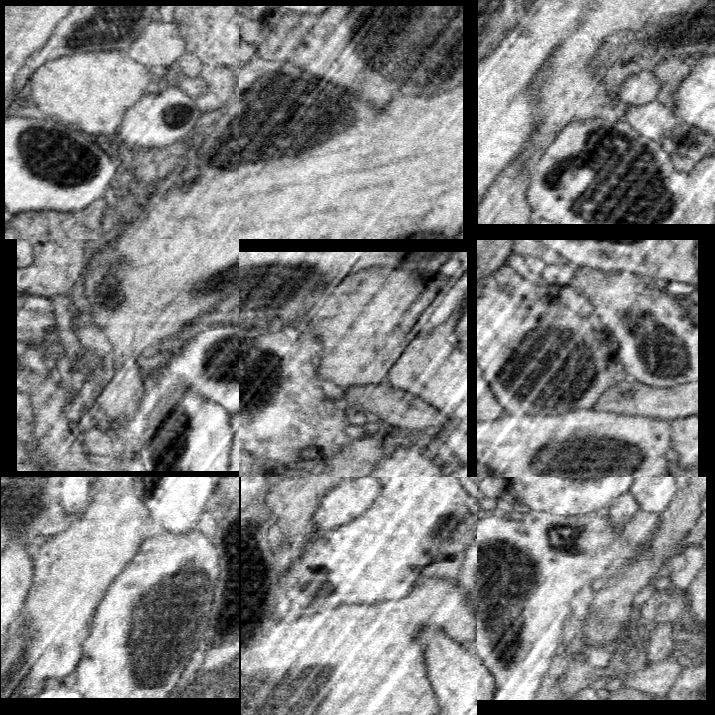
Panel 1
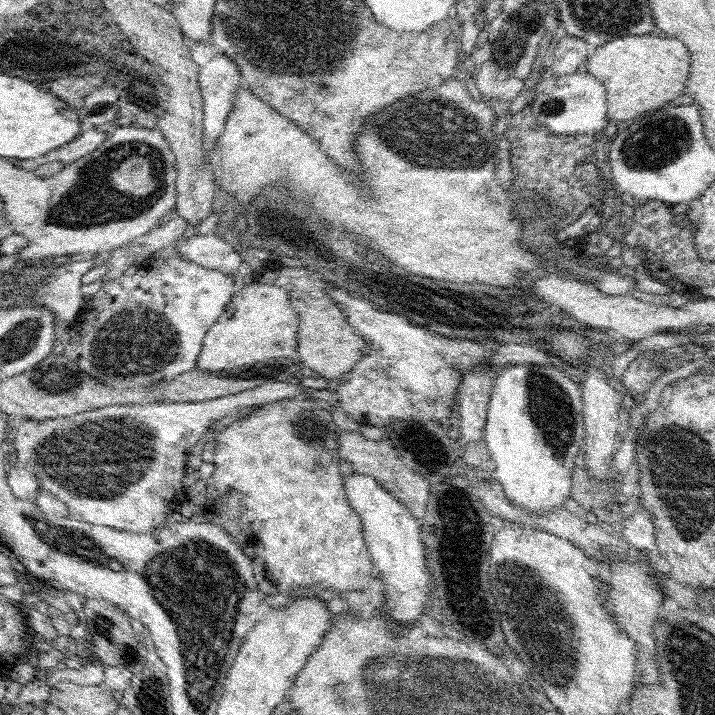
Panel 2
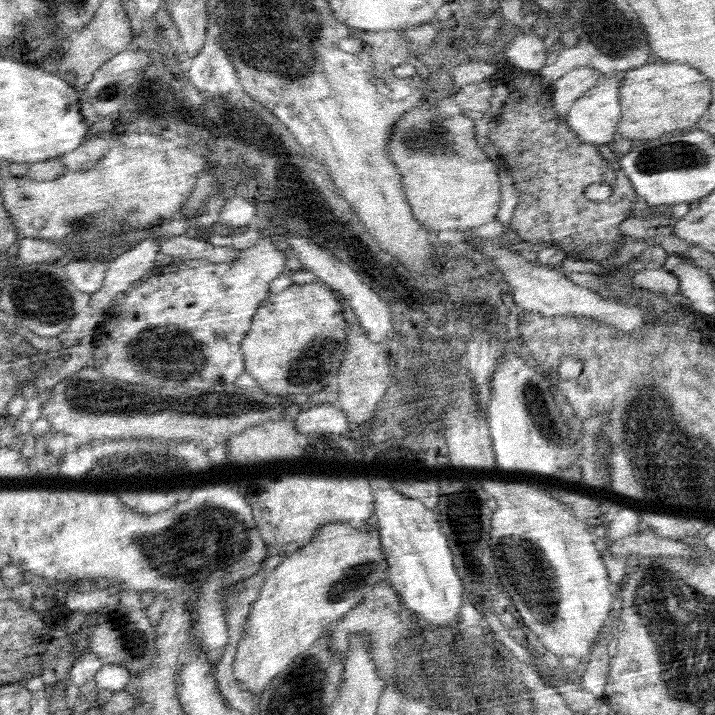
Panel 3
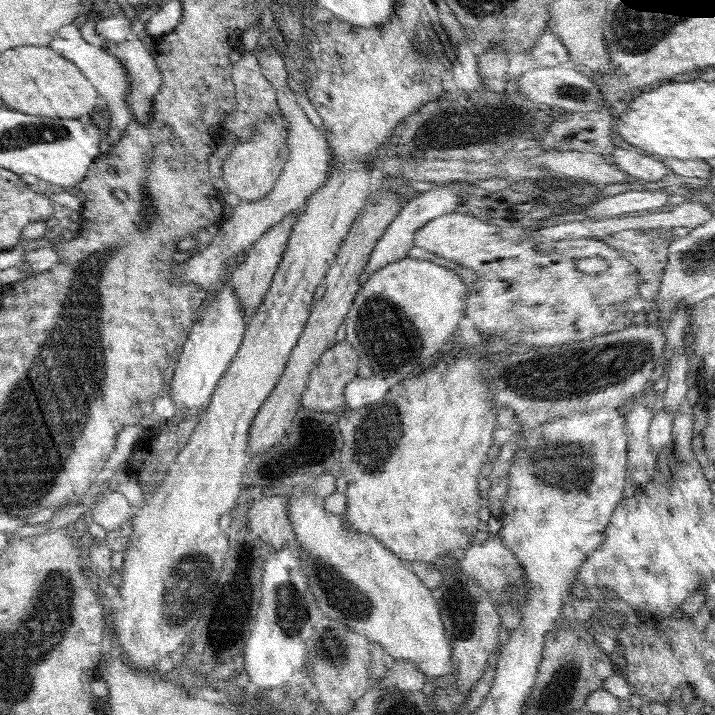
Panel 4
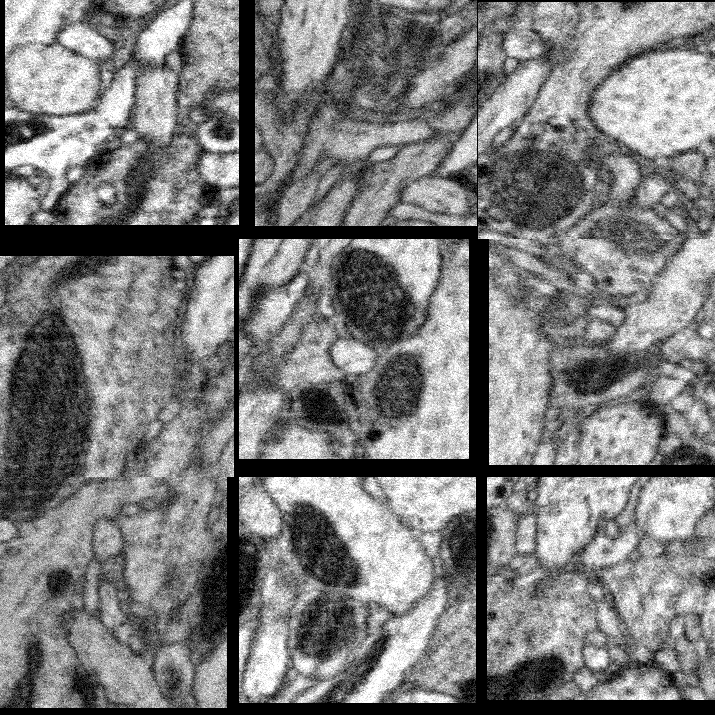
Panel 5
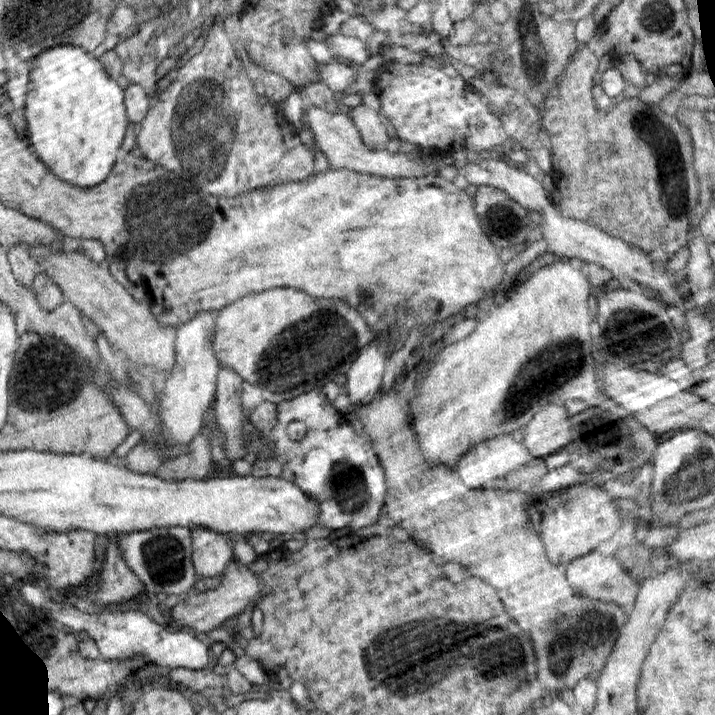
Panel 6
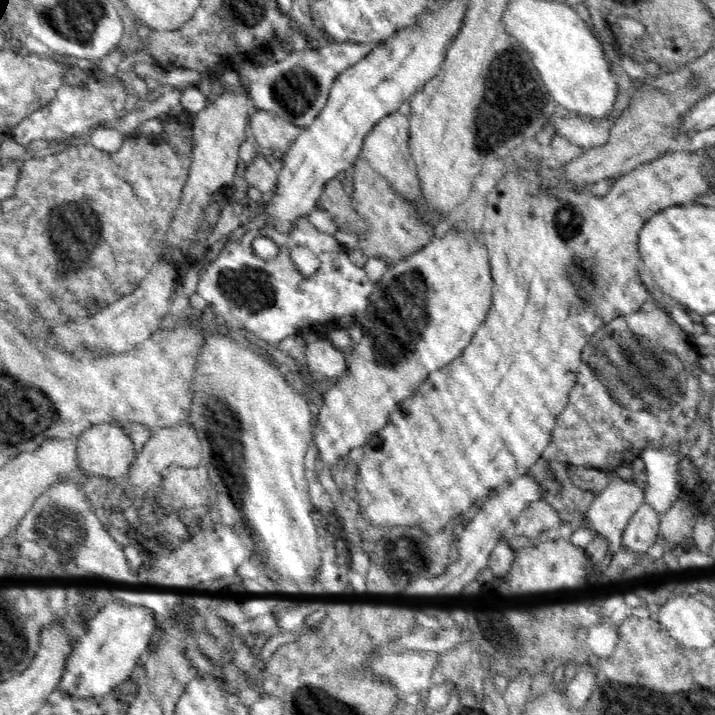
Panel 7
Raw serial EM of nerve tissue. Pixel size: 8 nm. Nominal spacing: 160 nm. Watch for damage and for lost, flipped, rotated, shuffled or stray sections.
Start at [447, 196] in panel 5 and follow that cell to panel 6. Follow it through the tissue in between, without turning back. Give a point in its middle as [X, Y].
[191, 390]

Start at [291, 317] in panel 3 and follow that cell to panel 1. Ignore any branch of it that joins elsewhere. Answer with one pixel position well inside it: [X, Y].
[432, 367]

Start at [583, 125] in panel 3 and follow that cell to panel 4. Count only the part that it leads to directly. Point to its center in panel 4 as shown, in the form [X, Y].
[102, 70]

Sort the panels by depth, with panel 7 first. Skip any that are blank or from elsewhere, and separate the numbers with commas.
7, 6, 5, 4, 3, 2, 1

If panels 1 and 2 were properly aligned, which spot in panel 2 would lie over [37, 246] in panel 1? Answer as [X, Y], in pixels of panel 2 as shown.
[683, 252]

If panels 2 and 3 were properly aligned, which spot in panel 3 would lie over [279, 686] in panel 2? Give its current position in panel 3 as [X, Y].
[289, 653]

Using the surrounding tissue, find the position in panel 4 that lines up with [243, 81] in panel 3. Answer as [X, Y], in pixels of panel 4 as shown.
[450, 103]

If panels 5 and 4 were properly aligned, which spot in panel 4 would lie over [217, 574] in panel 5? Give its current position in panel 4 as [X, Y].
[230, 578]

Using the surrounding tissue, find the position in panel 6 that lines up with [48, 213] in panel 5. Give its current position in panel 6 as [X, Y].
[286, 686]

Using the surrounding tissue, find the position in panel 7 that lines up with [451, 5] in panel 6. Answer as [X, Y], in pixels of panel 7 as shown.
[607, 611]

